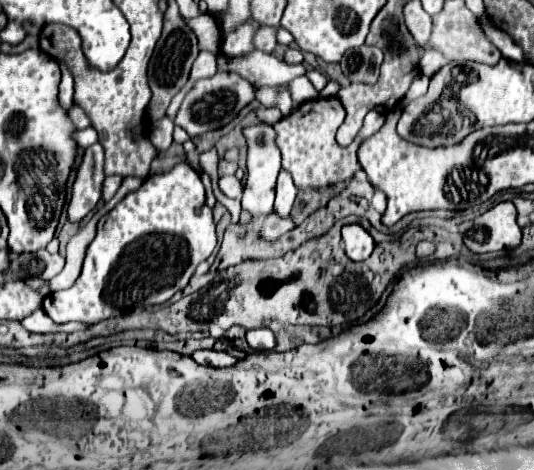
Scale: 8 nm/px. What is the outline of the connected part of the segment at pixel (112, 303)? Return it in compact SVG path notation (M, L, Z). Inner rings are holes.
M178 164L168 174L148 176L138 190L124 196L124 200L120 200L116 208L102 218L96 230L96 238L88 246L80 278L72 288L48 294L44 298L44 310L58 324L74 320L96 324L106 318L128 314L134 308L164 304L174 296L174 292L182 290L188 284L196 266L206 260L214 248L216 224L212 220L212 210L206 206L200 176L190 166Z

